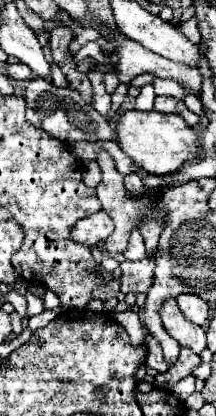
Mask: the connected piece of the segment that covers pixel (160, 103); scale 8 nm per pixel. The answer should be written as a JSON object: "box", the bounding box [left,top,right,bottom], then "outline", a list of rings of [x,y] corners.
{"box":[155,97,199,127],"outline":[[[155,97],[155,111],[161,111],[161,113],[177,113],[181,115],[191,127],[199,123],[199,115],[191,113],[185,103],[181,99],[175,99],[175,97]]]}

